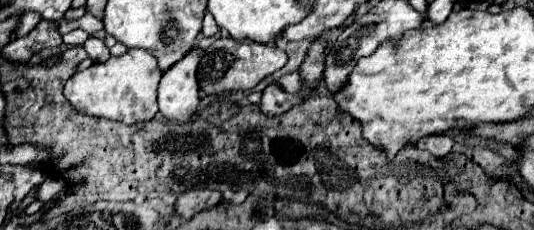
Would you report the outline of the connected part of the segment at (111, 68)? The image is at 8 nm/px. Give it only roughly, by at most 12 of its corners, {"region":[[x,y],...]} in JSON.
{"region":[[130,48],[66,82],[82,114],[134,124],[158,114],[162,70]]}

